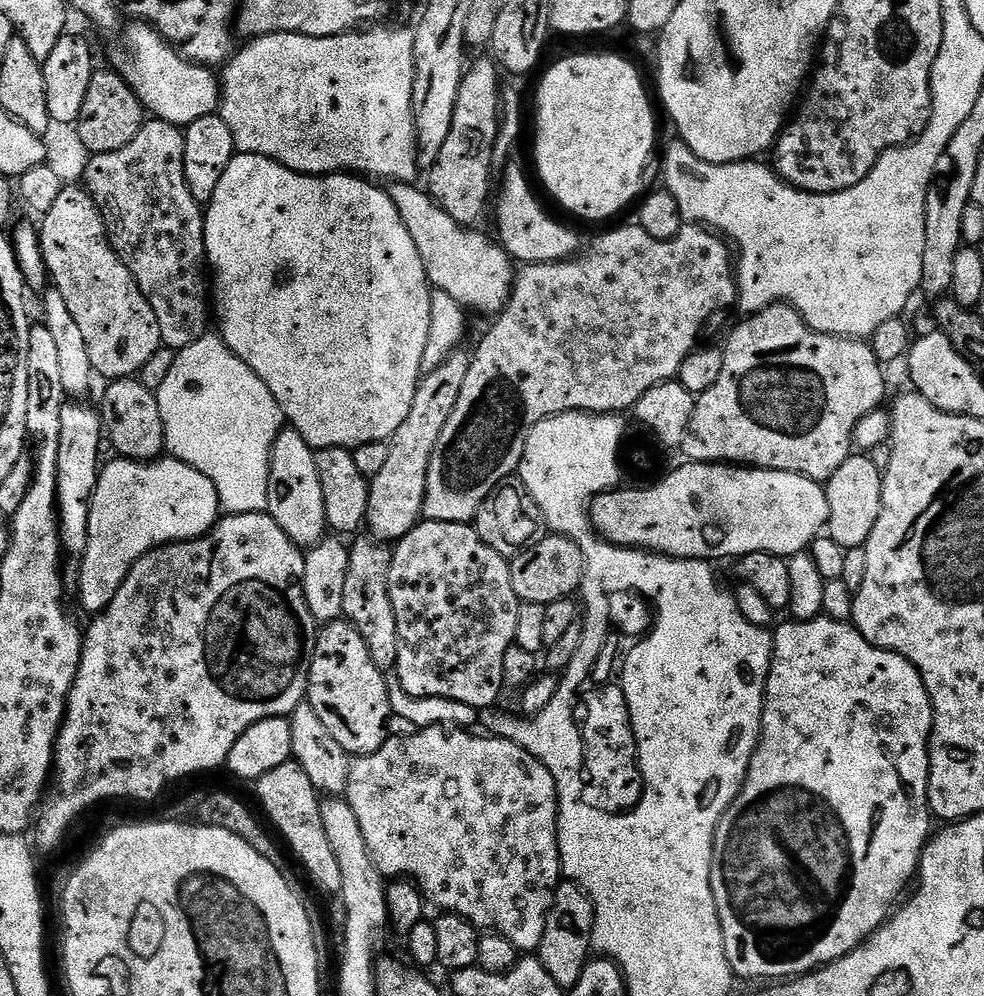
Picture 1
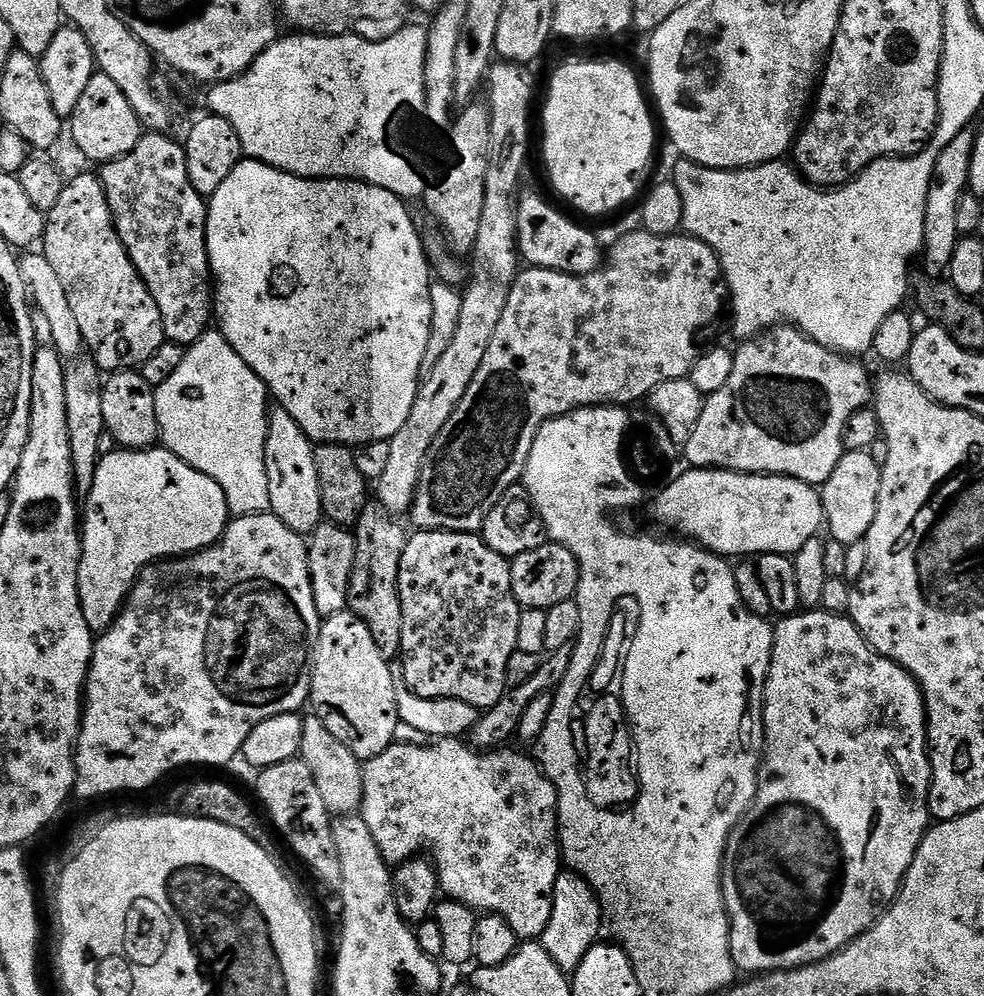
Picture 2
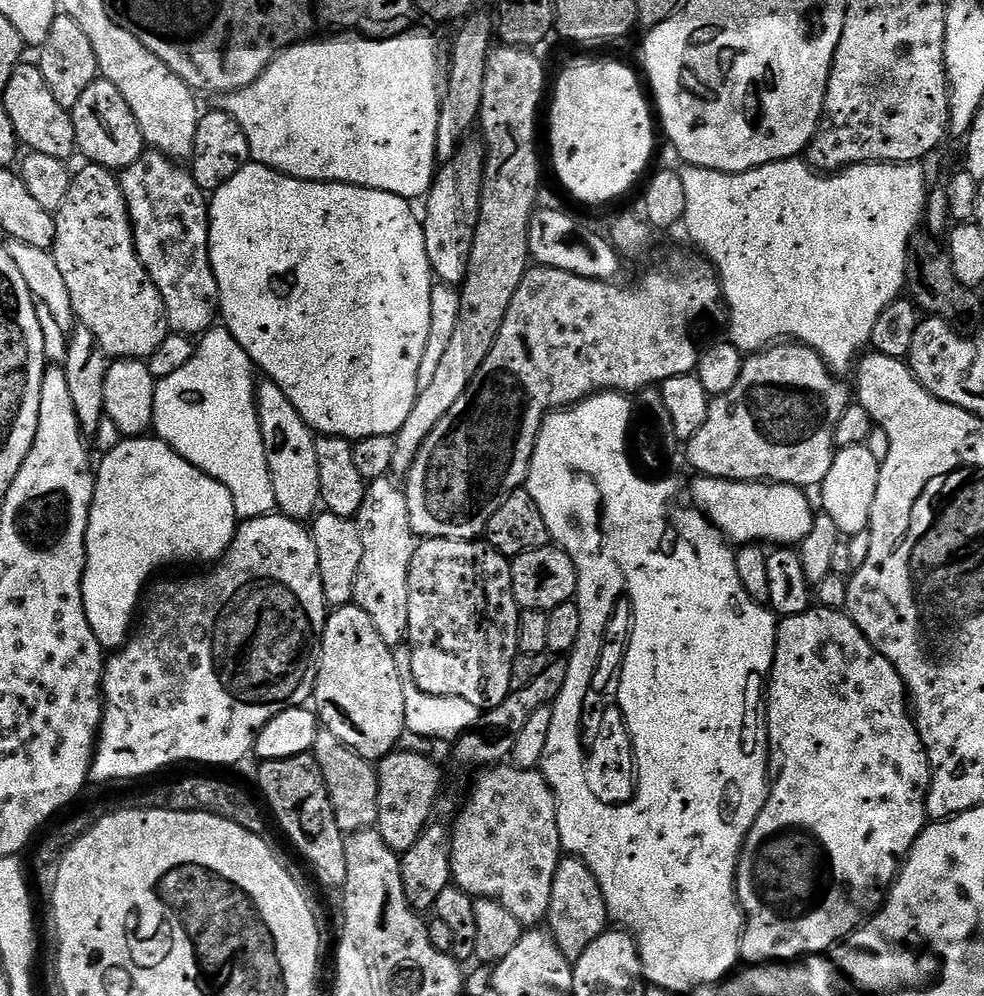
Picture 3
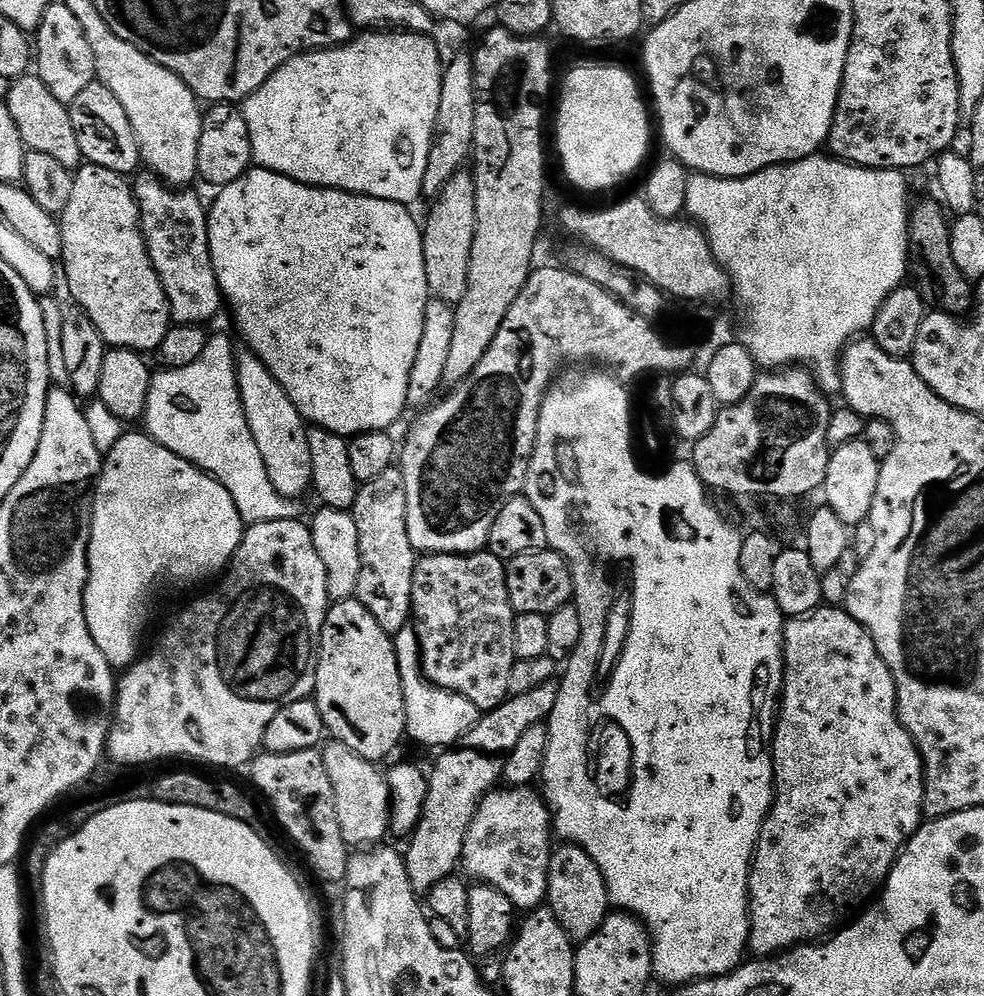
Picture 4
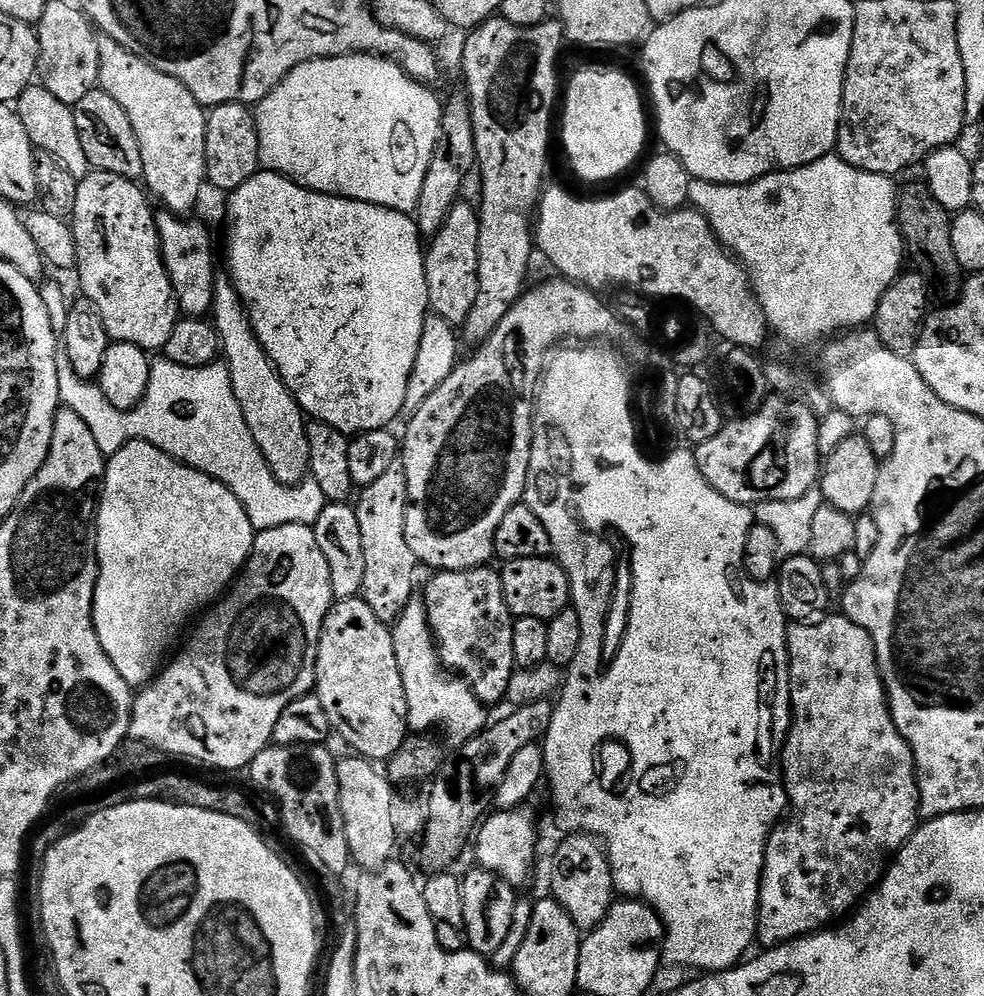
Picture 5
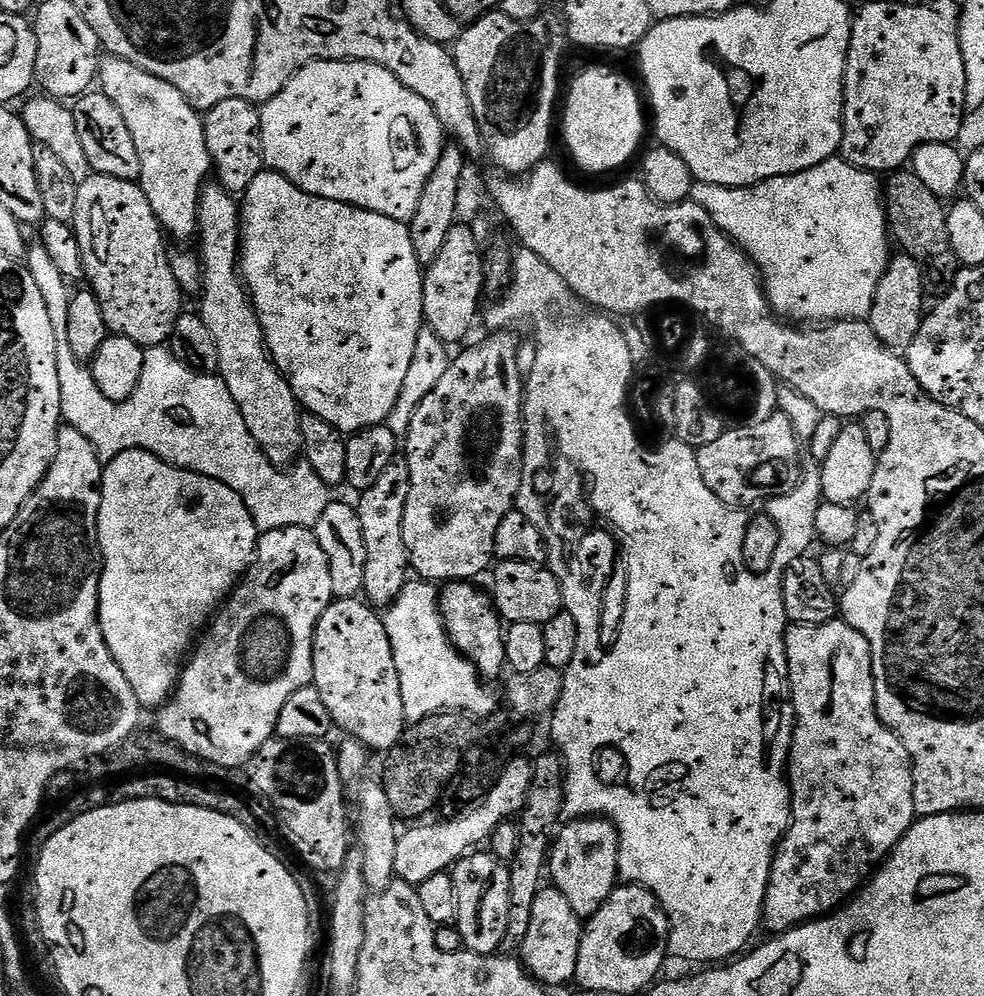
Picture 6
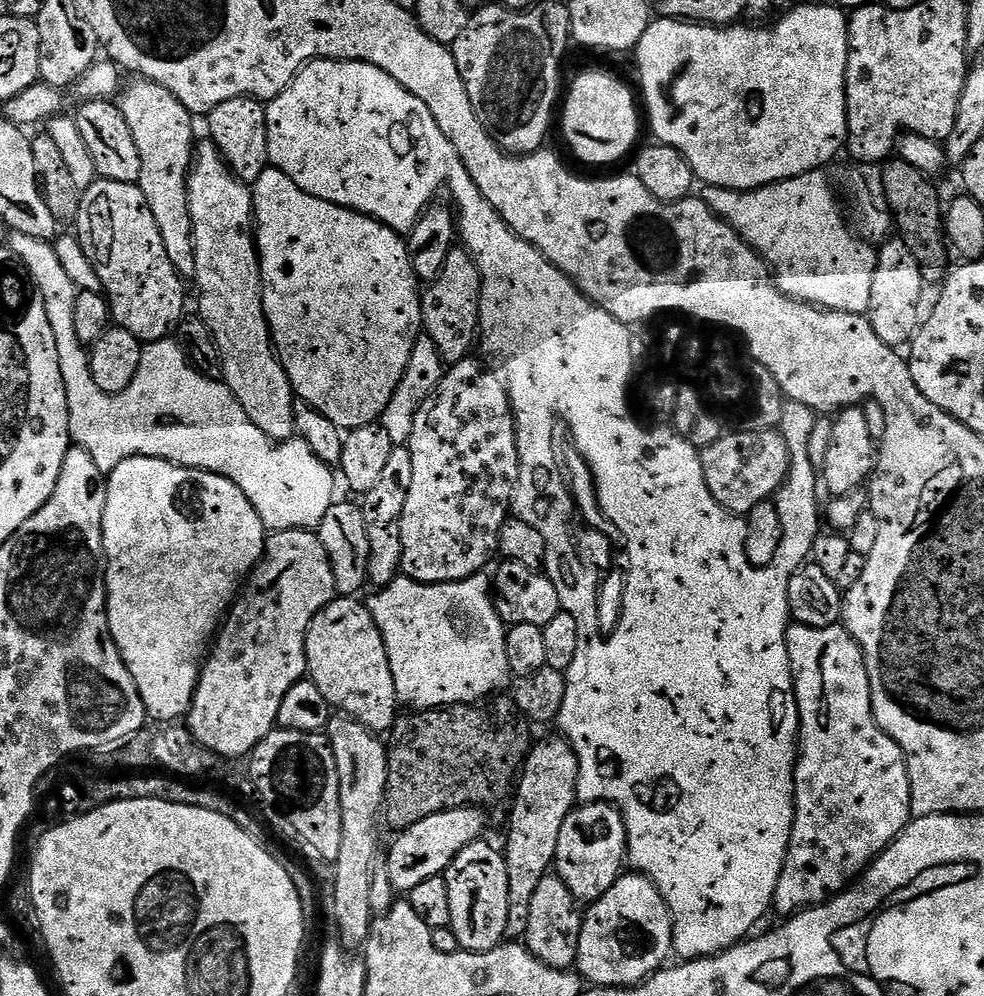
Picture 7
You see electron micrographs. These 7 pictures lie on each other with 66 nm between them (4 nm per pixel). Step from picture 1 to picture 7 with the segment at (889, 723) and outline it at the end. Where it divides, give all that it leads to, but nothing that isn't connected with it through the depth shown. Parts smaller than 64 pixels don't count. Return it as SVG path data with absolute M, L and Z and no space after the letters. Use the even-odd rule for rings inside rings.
M797 623L789 627L787 638L796 705L800 711L794 774L796 817L772 903L775 911L781 912L781 917L791 918L805 908L825 904L863 876L864 871L896 841L898 834L904 832L913 814L906 758L898 742L885 734L872 716L870 678L856 639L843 626L811 628Z

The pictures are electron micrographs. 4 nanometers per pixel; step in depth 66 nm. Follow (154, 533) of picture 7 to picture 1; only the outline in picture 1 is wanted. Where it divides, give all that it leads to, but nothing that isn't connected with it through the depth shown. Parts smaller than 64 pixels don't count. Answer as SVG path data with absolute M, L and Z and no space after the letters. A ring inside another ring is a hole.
M115 458L103 465L96 489L92 492L92 509L90 510L90 526L88 541L80 568L80 604L91 614L99 614L110 606L114 594L118 594L118 586L130 574L134 562L142 558L150 550L161 548L163 544L177 544L183 540L193 540L215 526L222 515L218 490L206 474L198 474L194 466L175 458L157 458L147 462Z

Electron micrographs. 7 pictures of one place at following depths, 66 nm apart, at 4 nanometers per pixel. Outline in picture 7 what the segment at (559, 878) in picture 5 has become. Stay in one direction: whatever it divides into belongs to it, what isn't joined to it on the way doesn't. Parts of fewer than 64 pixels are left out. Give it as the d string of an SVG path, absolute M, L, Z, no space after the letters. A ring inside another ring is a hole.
M580 804L572 809L566 822L562 822L554 872L562 882L566 882L566 890L570 890L574 899L587 906L602 898L602 894L606 894L606 890L610 890L610 886L620 879L626 868L627 854L628 831L624 825L624 815L615 804Z

